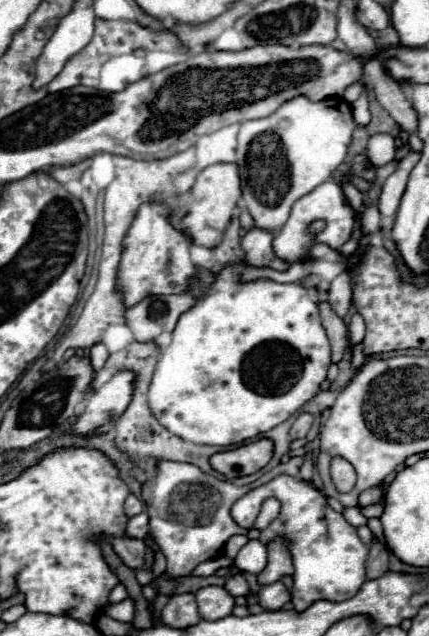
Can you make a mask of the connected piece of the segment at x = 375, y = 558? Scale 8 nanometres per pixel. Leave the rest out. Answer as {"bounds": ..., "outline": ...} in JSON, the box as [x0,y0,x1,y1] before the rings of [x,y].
{"bounds":[366,539,388,579],"outline":[[[374,539],[372,545],[370,545],[368,561],[366,561],[366,577],[368,579],[378,579],[386,571],[388,571],[388,549],[386,549],[384,543]]]}

